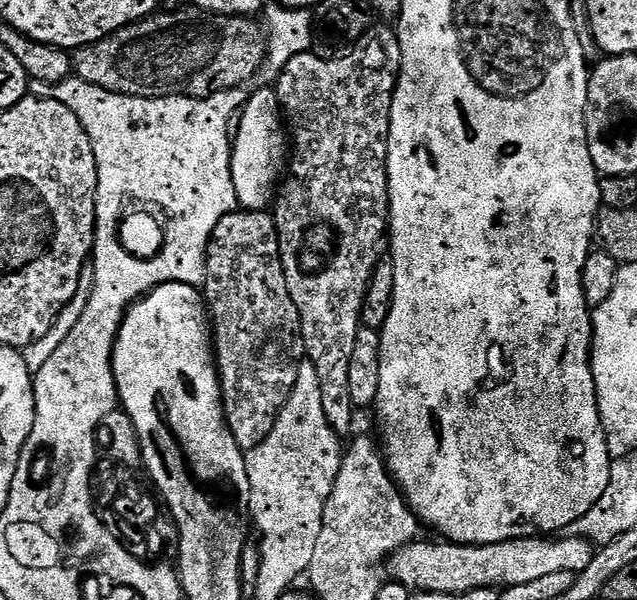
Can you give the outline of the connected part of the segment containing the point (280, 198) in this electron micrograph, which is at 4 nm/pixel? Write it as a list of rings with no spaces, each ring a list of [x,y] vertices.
[[[374,24],[369,27],[369,31],[358,40],[358,42],[352,43],[338,58],[320,58],[317,52],[310,52],[308,54],[300,54],[295,56],[295,60],[287,60],[287,64],[283,68],[283,72],[277,77],[275,83],[275,89],[277,91],[277,98],[281,101],[283,107],[283,118],[287,123],[288,129],[291,131],[291,150],[297,155],[292,155],[291,161],[288,163],[288,173],[293,173],[293,178],[286,177],[284,181],[280,183],[279,189],[275,194],[275,217],[277,220],[277,236],[281,240],[281,263],[285,269],[285,275],[287,276],[287,292],[291,292],[291,300],[295,300],[295,308],[299,308],[299,316],[301,317],[301,335],[305,341],[305,358],[313,363],[315,372],[319,372],[319,388],[323,392],[323,412],[327,416],[327,420],[332,424],[333,431],[339,436],[346,436],[345,434],[352,435],[353,430],[353,413],[355,413],[355,407],[351,400],[351,352],[355,352],[355,336],[361,330],[361,309],[365,303],[365,297],[367,296],[367,288],[369,282],[373,278],[375,268],[381,261],[386,257],[389,248],[389,173],[387,172],[387,152],[389,151],[389,121],[391,120],[391,104],[393,103],[393,93],[397,87],[397,78],[401,74],[401,45],[397,39],[397,31],[392,25],[389,24]]]

